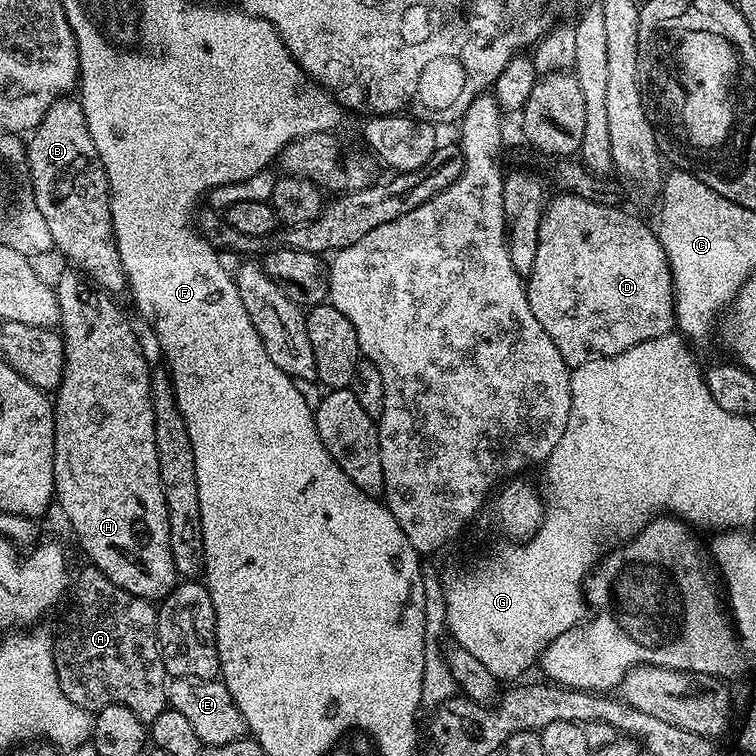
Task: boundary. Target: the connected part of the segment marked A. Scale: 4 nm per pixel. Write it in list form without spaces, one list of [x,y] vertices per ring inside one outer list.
[[[85,566],[80,577],[74,580],[71,581],[70,595],[67,597],[68,613],[64,616],[64,625],[60,633],[55,633],[52,641],[54,666],[62,694],[66,694],[74,706],[82,706],[93,714],[111,704],[121,704],[134,710],[145,726],[151,725],[152,720],[168,707],[170,679],[168,671],[164,669],[156,633],[157,605],[122,590],[122,586],[114,586],[114,582],[110,582],[102,570],[91,566]]]

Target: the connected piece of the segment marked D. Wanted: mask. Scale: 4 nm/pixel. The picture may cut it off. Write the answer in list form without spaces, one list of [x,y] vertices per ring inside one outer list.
[[[560,194],[557,197],[557,200],[555,197],[545,207],[538,232],[538,258],[534,258],[532,271],[527,273],[526,287],[530,310],[534,310],[534,318],[538,318],[542,330],[546,330],[546,334],[550,334],[550,342],[554,342],[554,346],[558,346],[558,354],[562,354],[569,369],[590,362],[597,356],[617,356],[642,342],[650,342],[654,338],[669,335],[676,323],[676,293],[672,290],[672,271],[664,253],[664,247],[660,244],[659,235],[653,229],[651,232],[638,217],[631,216],[630,213],[623,212],[620,208],[607,208],[604,202],[597,202],[587,195]]]

